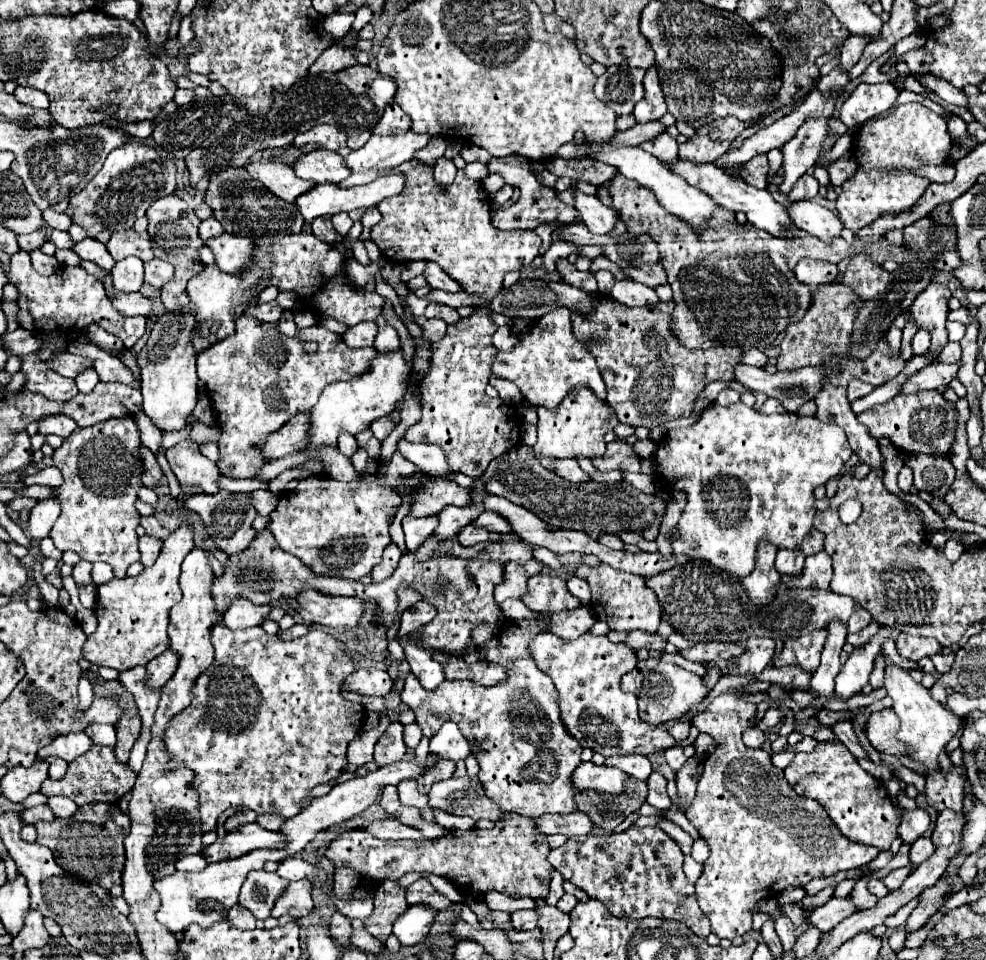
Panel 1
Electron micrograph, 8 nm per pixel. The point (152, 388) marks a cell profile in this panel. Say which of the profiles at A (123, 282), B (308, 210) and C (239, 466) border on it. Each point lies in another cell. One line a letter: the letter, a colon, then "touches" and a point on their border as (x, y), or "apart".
A: apart
B: apart
C: touches (196, 366)

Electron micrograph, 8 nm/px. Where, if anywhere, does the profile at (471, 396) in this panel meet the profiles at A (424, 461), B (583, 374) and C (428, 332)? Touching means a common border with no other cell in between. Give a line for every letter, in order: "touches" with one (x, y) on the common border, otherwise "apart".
A: touches (433, 444)
B: touches (493, 361)
C: touches (442, 336)

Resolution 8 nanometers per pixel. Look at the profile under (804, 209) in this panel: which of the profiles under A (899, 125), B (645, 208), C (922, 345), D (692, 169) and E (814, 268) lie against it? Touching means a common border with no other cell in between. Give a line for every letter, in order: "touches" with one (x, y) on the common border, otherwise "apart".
A: touches (841, 221)
B: touches (817, 236)
C: apart
D: touches (790, 217)
E: apart

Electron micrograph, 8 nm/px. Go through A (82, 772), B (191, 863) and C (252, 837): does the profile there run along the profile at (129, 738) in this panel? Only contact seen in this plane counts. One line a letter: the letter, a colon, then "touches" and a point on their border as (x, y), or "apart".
A: touches (116, 757)
B: apart
C: apart

